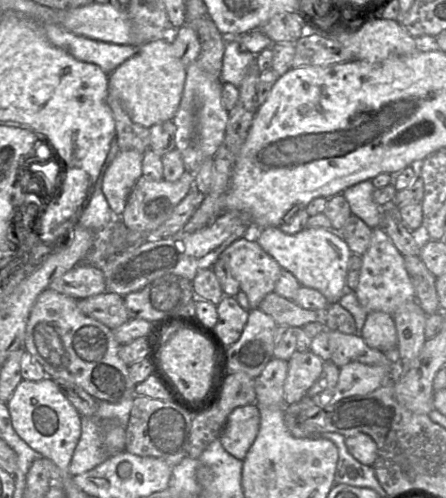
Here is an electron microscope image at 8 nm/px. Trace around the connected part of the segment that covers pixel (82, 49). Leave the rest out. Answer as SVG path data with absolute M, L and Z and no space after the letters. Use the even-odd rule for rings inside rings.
M58 24L41 25L43 34L51 44L65 50L80 61L98 65L106 74L110 74L139 52L139 46L94 40L77 35Z

